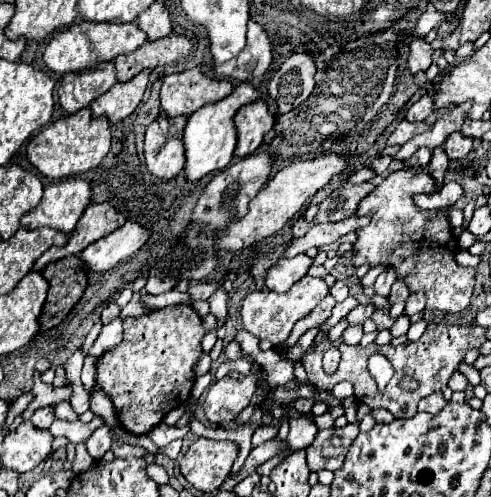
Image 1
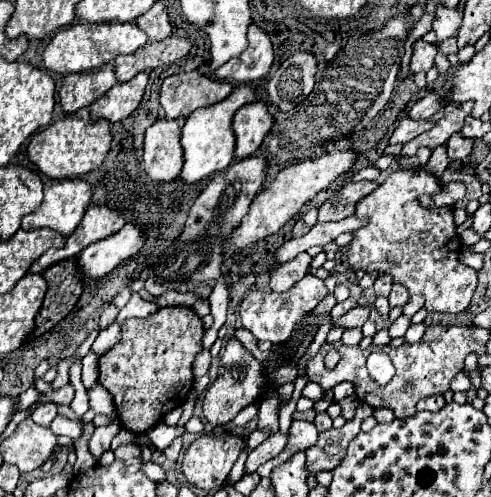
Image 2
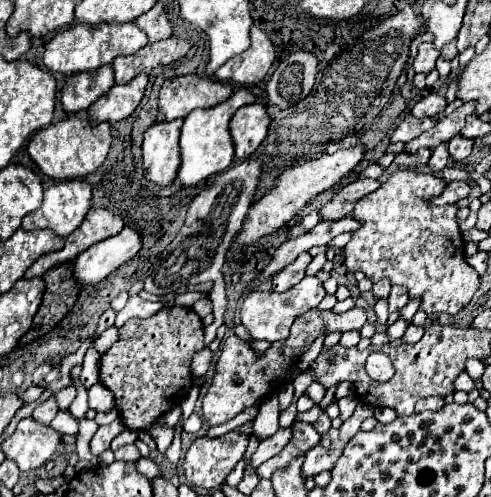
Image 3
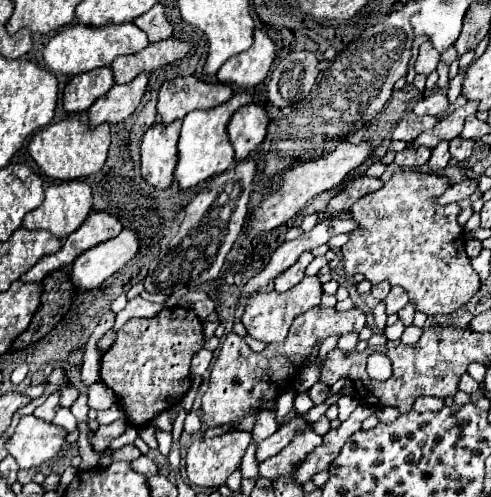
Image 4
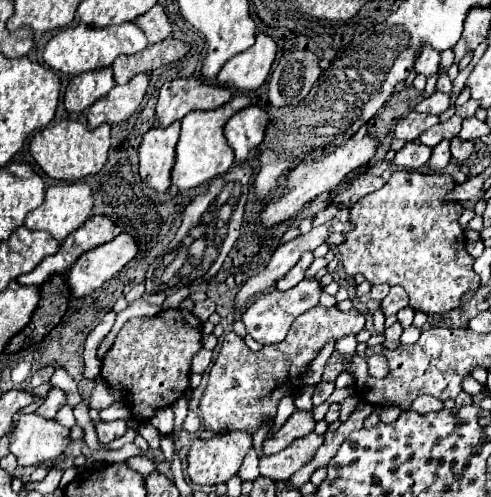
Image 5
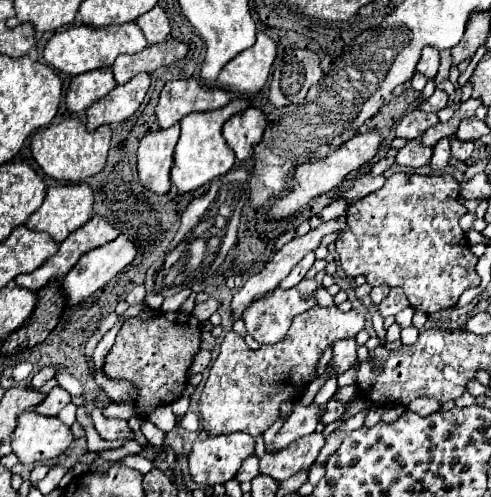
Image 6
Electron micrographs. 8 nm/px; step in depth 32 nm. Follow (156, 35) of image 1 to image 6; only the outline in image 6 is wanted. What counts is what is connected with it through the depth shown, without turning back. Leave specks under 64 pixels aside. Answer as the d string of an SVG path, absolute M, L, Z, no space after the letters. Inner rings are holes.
M154 6L150 12L140 16L136 24L142 28L148 44L158 44L170 38L170 22L166 18L166 12L160 6Z

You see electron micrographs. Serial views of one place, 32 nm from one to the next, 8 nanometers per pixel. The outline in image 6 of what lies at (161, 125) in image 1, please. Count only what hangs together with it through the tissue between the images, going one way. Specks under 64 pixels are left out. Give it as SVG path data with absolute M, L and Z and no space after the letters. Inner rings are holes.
M180 126L150 132L140 140L138 148L138 176L140 182L154 194L166 194L170 190L170 168L174 146L180 136Z

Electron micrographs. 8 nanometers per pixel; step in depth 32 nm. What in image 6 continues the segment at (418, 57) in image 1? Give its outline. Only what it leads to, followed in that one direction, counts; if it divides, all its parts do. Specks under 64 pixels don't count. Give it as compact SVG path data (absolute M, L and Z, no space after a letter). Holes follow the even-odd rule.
M426 46L426 48L422 50L422 58L420 58L416 70L422 72L424 76L428 76L428 78L434 78L436 72L438 72L438 64L440 64L438 50L432 48L432 46Z

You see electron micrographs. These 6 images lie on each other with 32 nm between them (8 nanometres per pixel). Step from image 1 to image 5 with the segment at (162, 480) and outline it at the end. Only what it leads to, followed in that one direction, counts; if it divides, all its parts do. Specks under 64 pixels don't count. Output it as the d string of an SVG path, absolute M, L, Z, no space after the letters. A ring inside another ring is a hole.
M134 456L134 458L128 458L128 460L126 460L126 464L128 464L132 470L140 472L142 476L148 476L150 472L154 472L154 470L156 470L154 462L150 462L146 456Z

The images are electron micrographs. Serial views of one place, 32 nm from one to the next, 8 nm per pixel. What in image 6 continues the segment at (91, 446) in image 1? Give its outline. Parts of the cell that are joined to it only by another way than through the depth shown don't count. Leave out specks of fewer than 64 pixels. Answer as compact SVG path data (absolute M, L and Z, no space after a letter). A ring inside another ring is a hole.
M98 408L92 412L92 420L94 420L94 426L96 426L98 434L104 440L126 440L130 436L131 430L126 420L106 418L102 414L102 410L98 410Z

